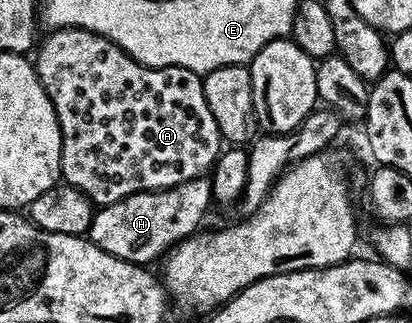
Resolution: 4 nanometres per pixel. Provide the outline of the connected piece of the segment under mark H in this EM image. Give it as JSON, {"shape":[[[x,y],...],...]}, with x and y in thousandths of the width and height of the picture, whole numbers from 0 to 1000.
{"shape":[[[505,545],[476,548],[454,567],[434,567],[413,585],[388,585],[386,591],[357,591],[354,598],[330,598],[289,628],[248,635],[226,663],[226,687],[214,715],[214,737],[260,777],[260,789],[279,789],[301,808],[316,808],[330,820],[359,824],[362,808],[371,808],[381,793],[403,786],[434,746],[468,731],[490,706],[488,681],[498,672],[507,635],[517,622],[517,567]]]}

